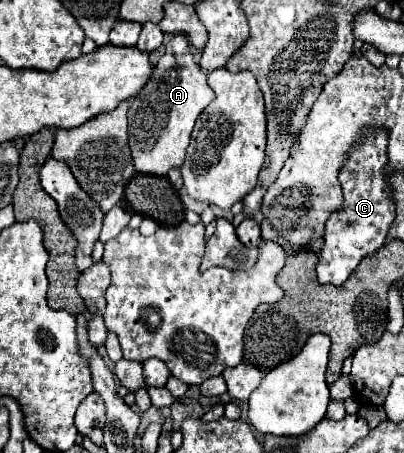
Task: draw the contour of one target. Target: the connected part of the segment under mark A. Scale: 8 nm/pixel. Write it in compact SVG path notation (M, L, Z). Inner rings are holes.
M182 33L174 35L166 45L166 53L154 67L150 83L146 83L138 97L130 99L128 137L136 171L166 175L172 167L180 167L194 121L200 111L210 105L212 99L214 91L206 83L206 73L200 71L200 65L194 61L188 37Z

